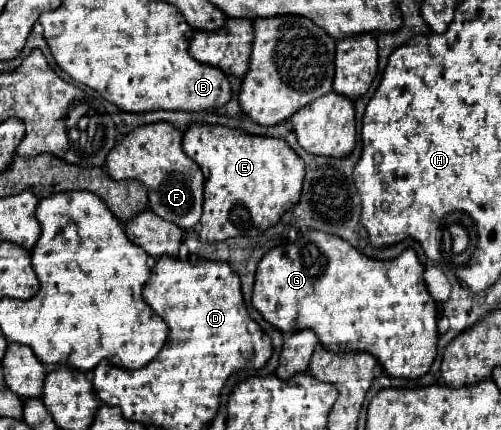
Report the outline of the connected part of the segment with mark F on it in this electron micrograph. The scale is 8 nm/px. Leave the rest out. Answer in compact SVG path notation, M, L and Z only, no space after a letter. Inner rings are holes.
M170 123L144 125L128 133L106 159L108 175L116 181L136 179L150 191L150 209L176 223L184 231L192 231L202 215L204 175L200 167L182 151L182 133Z

